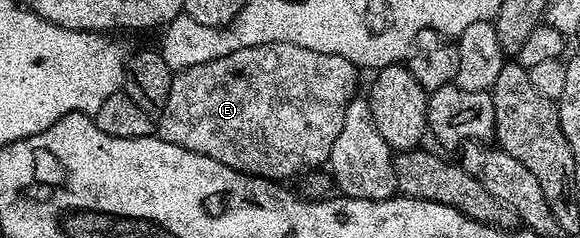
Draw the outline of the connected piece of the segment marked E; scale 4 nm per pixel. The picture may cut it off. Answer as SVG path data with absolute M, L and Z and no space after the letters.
M267 43L246 49L237 49L231 55L211 59L211 63L199 63L190 69L182 69L171 83L171 91L167 95L167 103L161 109L155 121L155 133L167 143L175 143L175 147L183 147L187 151L195 151L199 155L207 155L207 159L215 159L215 163L223 163L237 173L250 173L253 177L265 177L269 181L284 182L284 177L293 177L300 169L314 170L326 164L331 155L331 147L335 147L335 139L343 128L343 115L349 102L353 100L357 89L358 66L348 61L343 55L331 55L323 51L311 51L307 47L299 47L295 43Z

